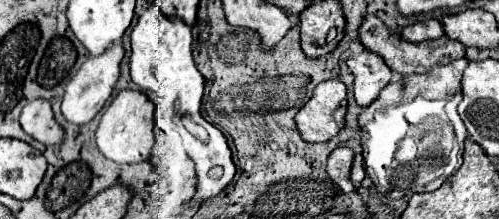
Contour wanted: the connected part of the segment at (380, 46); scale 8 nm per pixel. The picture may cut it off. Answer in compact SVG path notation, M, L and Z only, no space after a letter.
M366 16L364 18L364 24L360 26L360 40L362 44L380 54L386 64L400 72L400 74L412 74L412 72L424 72L424 70L430 70L430 68L436 68L436 66L446 66L450 64L452 60L456 58L464 58L464 44L460 44L458 40L452 40L448 36L442 36L438 40L432 40L432 42L420 42L420 44L412 44L408 40L402 40L398 36L392 36L388 32L388 28L376 18L376 16Z

